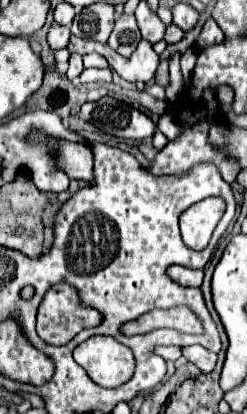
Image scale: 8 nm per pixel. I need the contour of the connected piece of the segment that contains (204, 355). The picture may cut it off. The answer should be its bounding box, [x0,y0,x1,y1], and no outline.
[182,344,216,372]

